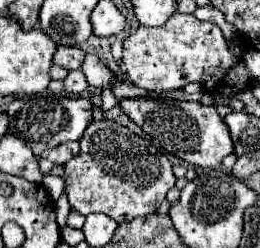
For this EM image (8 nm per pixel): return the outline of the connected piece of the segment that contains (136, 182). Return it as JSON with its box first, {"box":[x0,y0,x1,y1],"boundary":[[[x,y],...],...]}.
{"box":[65,120,175,224],"boundary":[[[93,120],[87,126],[87,130],[83,132],[79,144],[81,144],[79,154],[65,164],[65,176],[67,176],[69,204],[73,206],[73,210],[77,210],[85,216],[91,212],[103,212],[119,224],[129,222],[133,218],[153,214],[157,210],[157,206],[165,200],[167,190],[175,186],[171,162],[165,158],[165,154],[161,154],[157,148],[149,146],[147,142],[143,142],[143,138],[139,138],[129,128],[125,128],[117,122]]]}

